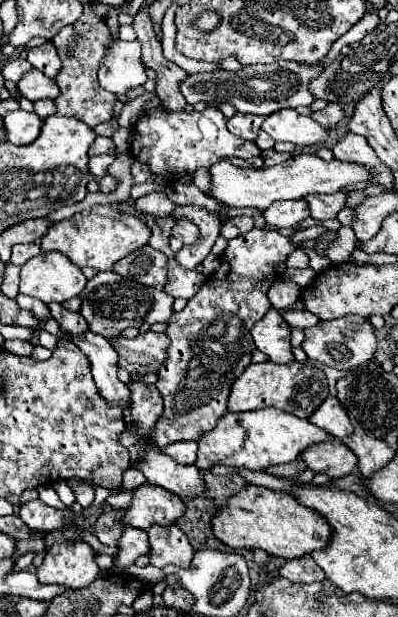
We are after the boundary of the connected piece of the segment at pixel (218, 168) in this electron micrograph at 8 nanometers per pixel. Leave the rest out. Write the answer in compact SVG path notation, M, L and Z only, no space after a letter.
M301 153L285 163L267 169L237 167L231 161L219 161L209 169L211 173L211 197L229 207L257 207L265 211L279 199L303 199L311 193L337 193L355 183L371 183L371 173L365 165L353 165L349 161L323 161L317 155Z

